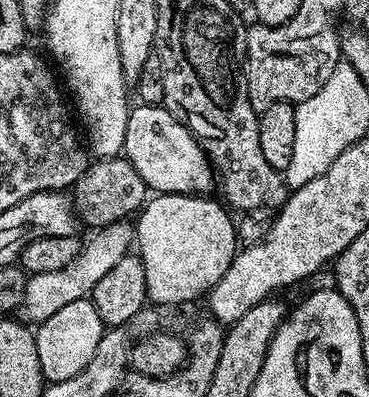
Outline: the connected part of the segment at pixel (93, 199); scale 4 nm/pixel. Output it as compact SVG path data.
M121 155L93 160L87 171L76 181L70 196L76 206L77 218L97 230L115 221L135 218L149 200L150 190L142 175L138 175L127 157Z

